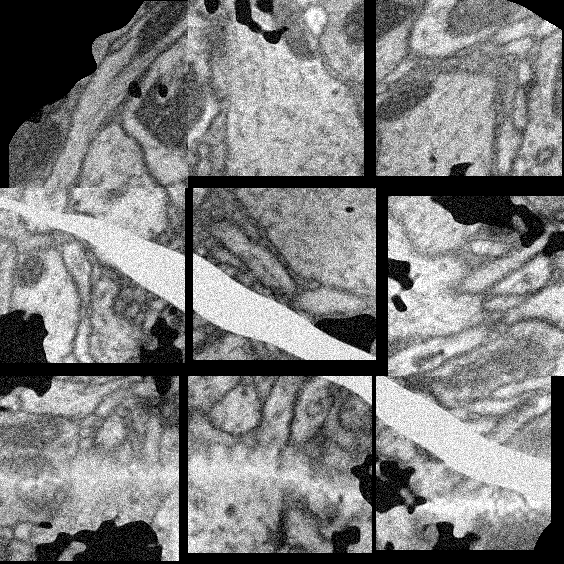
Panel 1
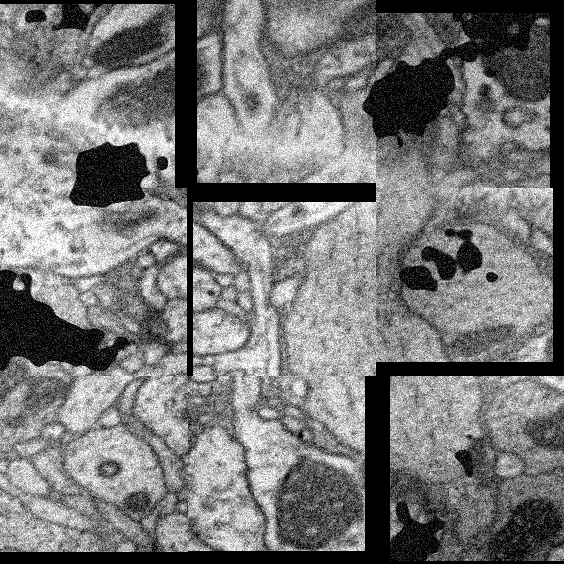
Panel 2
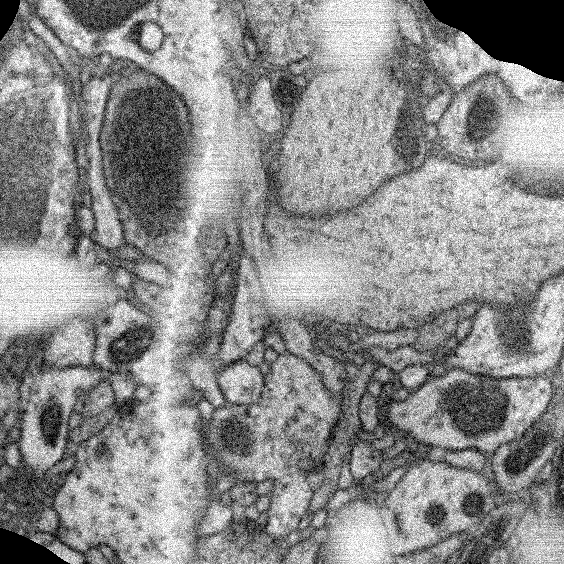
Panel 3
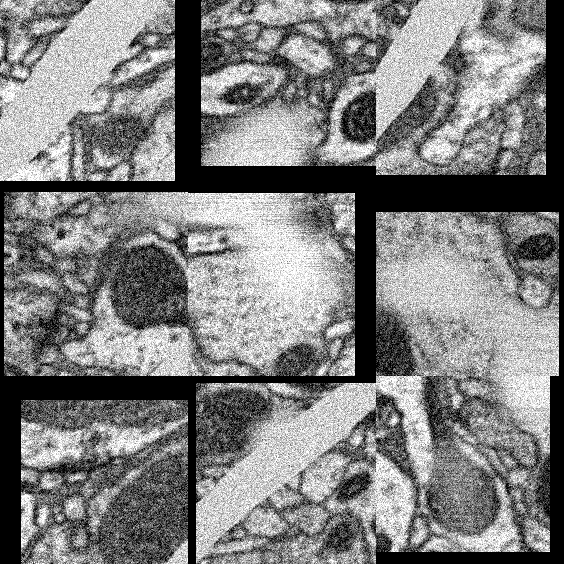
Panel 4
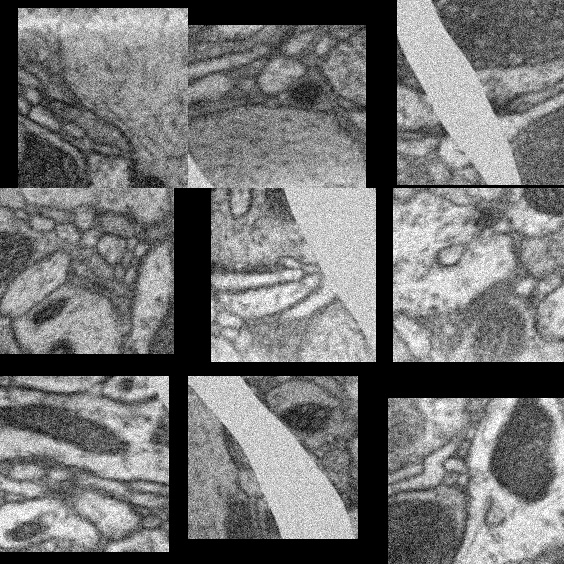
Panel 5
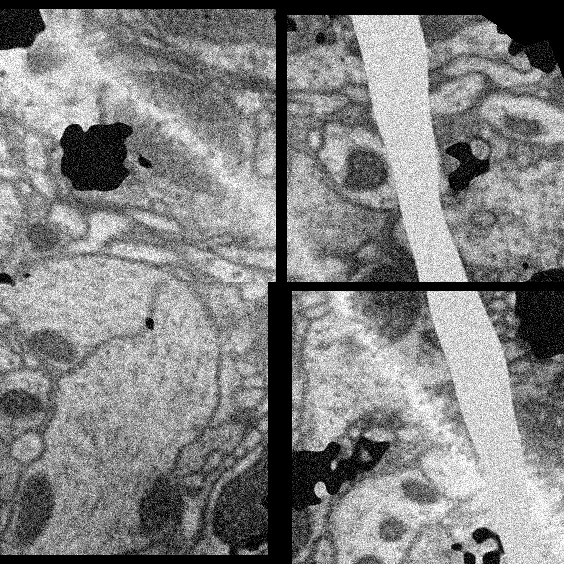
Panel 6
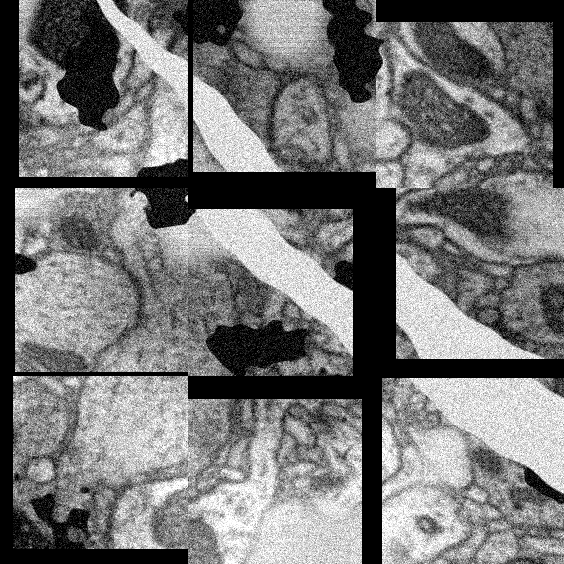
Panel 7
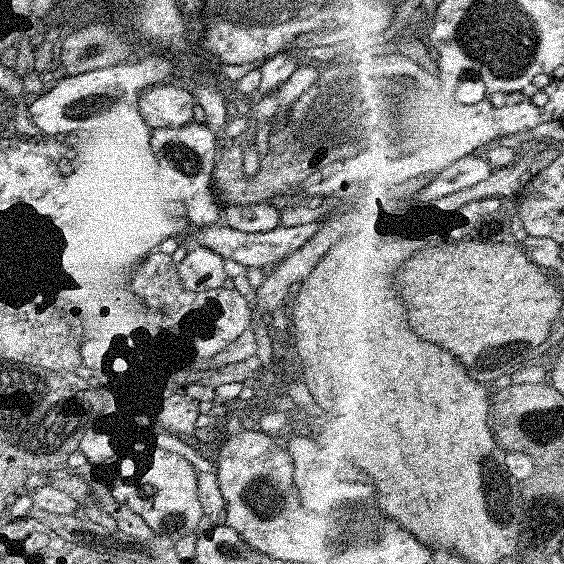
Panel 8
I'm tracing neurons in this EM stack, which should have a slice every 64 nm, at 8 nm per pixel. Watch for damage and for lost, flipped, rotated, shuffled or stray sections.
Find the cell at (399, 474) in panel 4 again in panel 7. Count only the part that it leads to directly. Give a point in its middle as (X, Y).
(414, 527)

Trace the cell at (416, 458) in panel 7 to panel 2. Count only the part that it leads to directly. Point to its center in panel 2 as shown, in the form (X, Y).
(173, 469)

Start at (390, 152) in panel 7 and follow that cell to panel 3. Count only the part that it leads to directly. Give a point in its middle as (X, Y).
(72, 344)

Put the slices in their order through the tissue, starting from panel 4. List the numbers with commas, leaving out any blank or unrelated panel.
4, 6, 5, 3, 8, 1, 2, 7

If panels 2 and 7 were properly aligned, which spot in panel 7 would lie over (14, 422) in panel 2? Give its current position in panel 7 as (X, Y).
(512, 493)

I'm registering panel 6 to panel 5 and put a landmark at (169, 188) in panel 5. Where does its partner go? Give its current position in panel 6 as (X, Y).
(316, 378)

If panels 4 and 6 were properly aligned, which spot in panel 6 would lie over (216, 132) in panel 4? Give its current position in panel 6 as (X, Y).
(556, 163)

